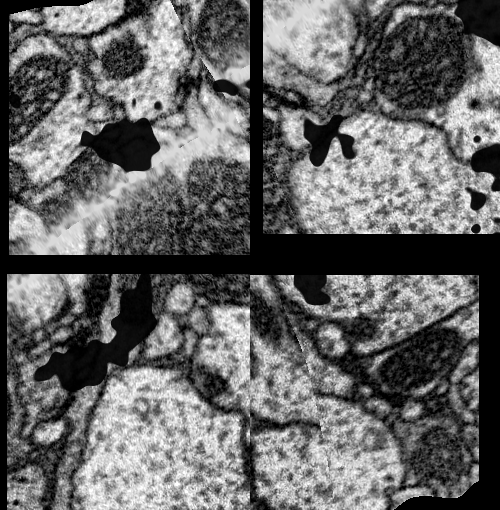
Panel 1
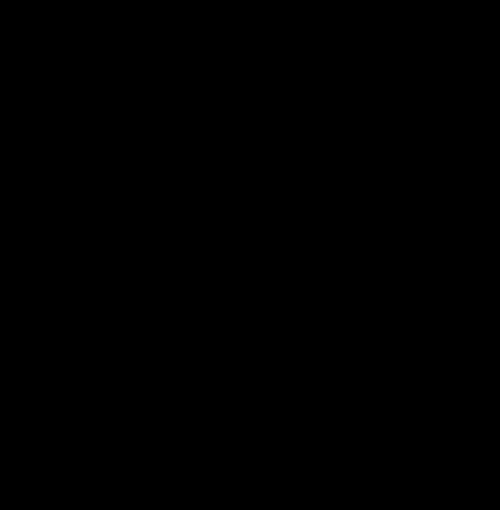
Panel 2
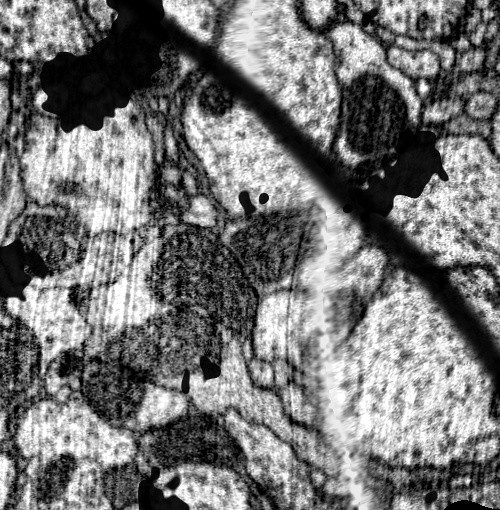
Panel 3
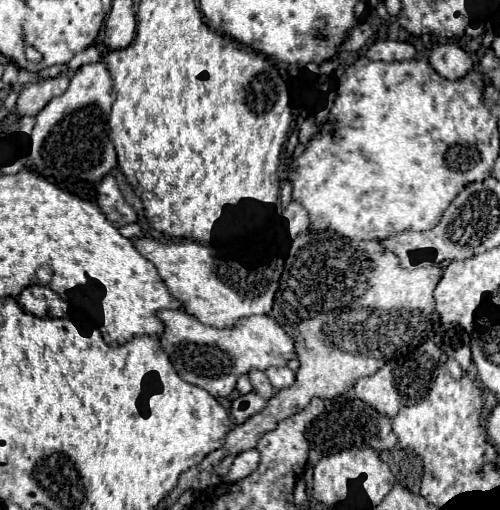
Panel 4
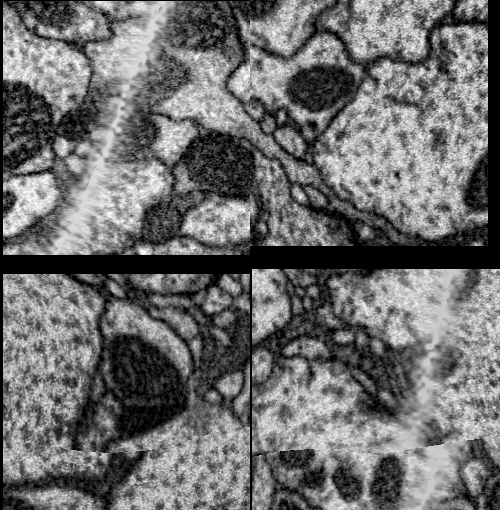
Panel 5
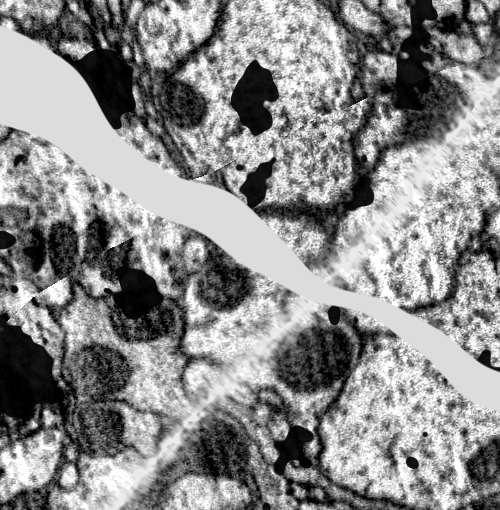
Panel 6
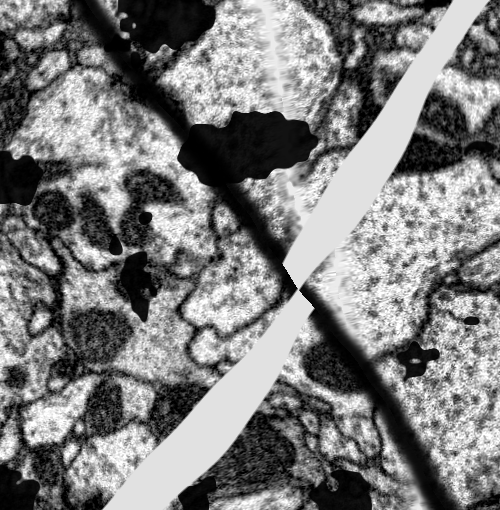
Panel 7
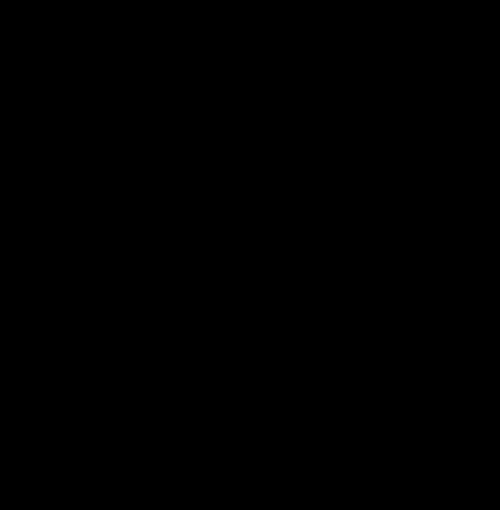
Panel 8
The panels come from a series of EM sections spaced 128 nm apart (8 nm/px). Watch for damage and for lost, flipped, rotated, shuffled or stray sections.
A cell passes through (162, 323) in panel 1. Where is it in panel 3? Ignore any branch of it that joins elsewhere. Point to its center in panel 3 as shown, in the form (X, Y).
(298, 405)

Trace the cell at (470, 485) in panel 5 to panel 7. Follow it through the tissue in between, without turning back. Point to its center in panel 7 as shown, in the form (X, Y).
(225, 221)

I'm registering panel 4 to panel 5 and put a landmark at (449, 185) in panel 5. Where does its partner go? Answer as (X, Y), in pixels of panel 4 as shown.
(98, 480)

